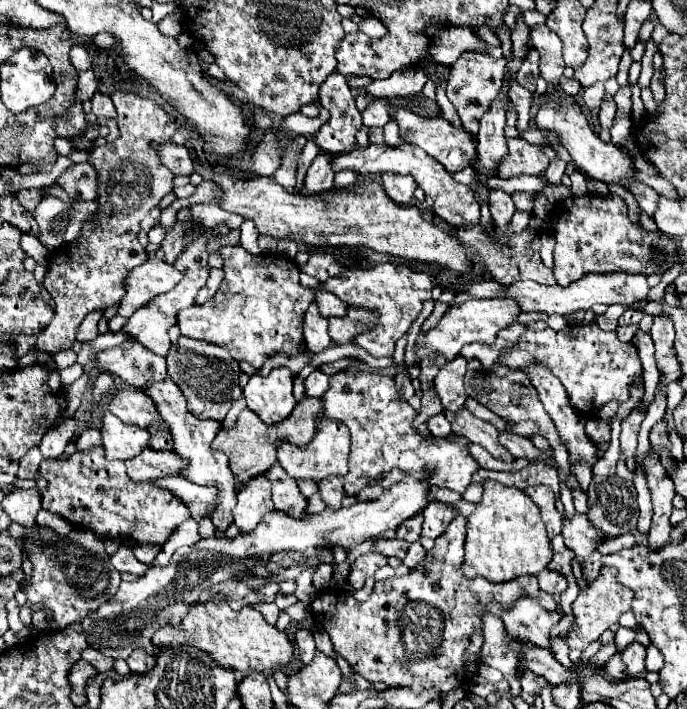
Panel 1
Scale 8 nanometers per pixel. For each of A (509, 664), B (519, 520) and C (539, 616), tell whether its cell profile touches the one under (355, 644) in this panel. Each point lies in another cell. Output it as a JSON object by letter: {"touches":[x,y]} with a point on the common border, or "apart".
{"A":{"touches":[492,615]},"B":{"touches":[480,576]},"C":{"touches":[534,601]}}

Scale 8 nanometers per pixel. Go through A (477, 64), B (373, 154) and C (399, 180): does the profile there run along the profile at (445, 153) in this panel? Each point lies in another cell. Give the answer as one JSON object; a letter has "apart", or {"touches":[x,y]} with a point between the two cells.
{"A":{"touches":[468,132]},"B":{"touches":[429,154]},"C":"apart"}

